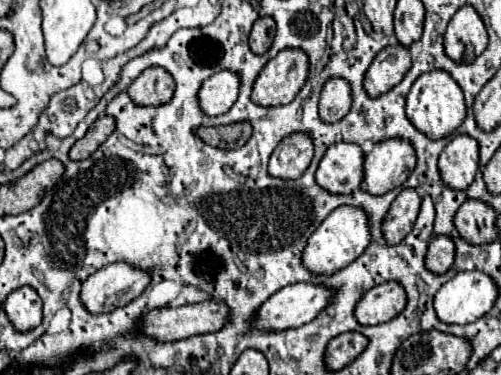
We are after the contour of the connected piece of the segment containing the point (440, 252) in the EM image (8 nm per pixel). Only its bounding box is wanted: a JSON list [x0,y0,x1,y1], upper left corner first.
[426,234,454,274]

